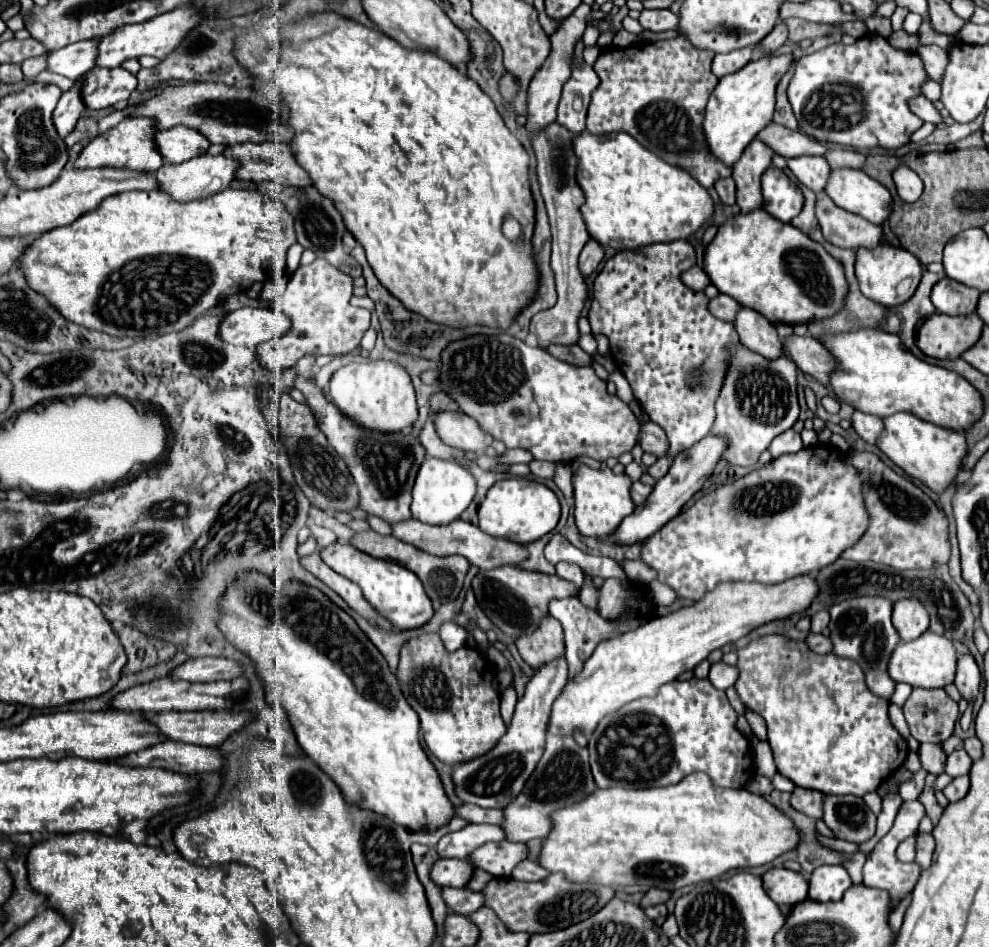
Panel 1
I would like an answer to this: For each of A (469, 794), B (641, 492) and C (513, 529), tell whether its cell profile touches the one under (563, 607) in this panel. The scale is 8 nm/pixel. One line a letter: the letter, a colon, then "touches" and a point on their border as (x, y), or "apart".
A: touches (567, 665)
B: apart
C: apart

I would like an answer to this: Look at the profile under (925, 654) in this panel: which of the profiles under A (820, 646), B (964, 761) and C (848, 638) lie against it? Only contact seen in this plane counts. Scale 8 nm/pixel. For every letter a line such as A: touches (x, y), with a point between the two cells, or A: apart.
A: apart
B: apart
C: touches (887, 663)

